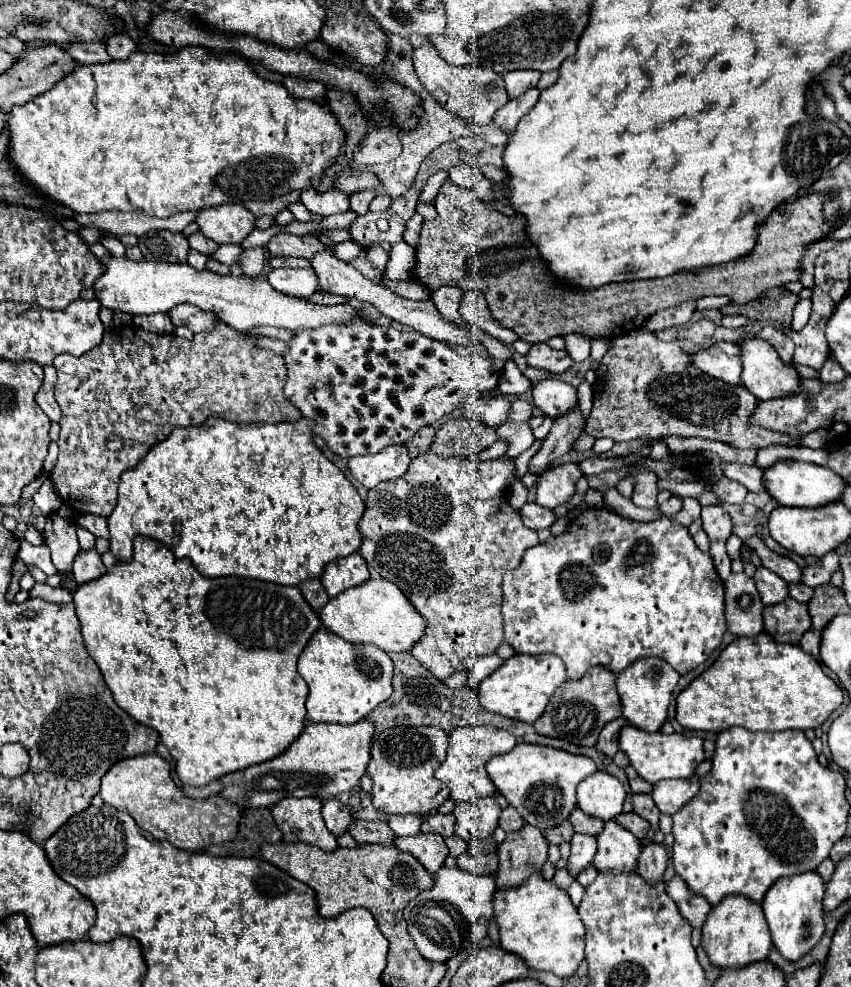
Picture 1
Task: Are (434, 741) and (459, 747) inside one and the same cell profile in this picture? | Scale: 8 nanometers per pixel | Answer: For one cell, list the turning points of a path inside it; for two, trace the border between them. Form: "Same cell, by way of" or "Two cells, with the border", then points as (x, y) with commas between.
Two cells, with the border (449, 734), (446, 758), (442, 764), (439, 764), (434, 773), (439, 780), (442, 780), (447, 785), (449, 798)

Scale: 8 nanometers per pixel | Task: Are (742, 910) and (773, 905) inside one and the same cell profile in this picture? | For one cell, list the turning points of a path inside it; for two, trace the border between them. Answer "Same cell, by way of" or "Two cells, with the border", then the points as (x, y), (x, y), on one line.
Two cells, with the border (761, 904), (766, 921), (768, 922), (768, 927), (770, 928), (773, 948)

